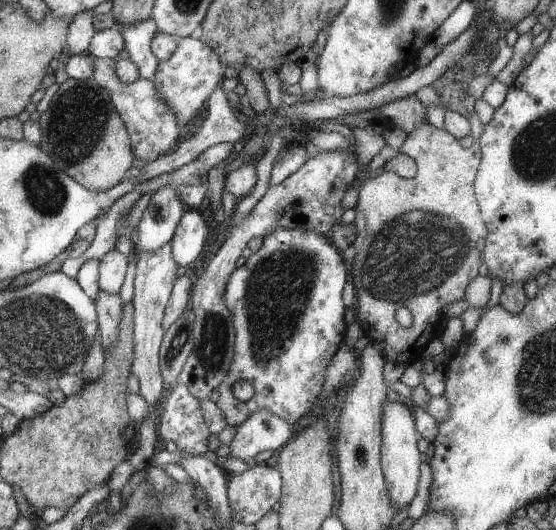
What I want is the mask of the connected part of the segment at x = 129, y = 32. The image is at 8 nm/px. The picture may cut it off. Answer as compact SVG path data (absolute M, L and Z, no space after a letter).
M151 17L122 28L123 48L127 51L128 60L138 68L138 79L151 79L156 72L158 60L151 52L151 40L156 34L157 28Z

